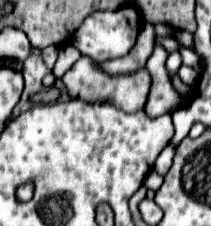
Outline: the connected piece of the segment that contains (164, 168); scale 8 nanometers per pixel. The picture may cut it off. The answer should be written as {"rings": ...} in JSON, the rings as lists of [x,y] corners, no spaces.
{"rings":[[[168,143],[168,145],[162,149],[160,157],[156,159],[154,169],[156,169],[160,175],[166,175],[166,173],[168,173],[168,169],[172,167],[172,159],[174,159],[174,145],[172,145],[172,143]]]}

